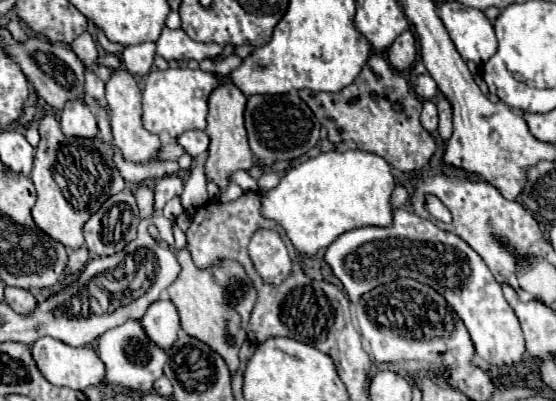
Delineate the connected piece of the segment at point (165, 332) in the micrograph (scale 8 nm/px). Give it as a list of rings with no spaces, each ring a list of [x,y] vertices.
[[[158,299],[156,303],[152,303],[152,307],[148,307],[140,323],[148,339],[154,341],[164,351],[168,351],[168,347],[172,347],[172,343],[178,337],[178,329],[180,329],[178,311],[168,299]]]

